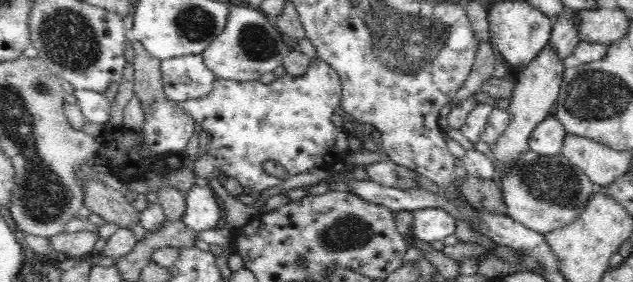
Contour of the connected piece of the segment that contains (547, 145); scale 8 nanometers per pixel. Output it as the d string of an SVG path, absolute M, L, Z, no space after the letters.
M550 116L534 128L532 138L528 140L530 150L534 150L542 156L558 156L564 148L566 134L568 134L566 128L562 128L562 124Z

